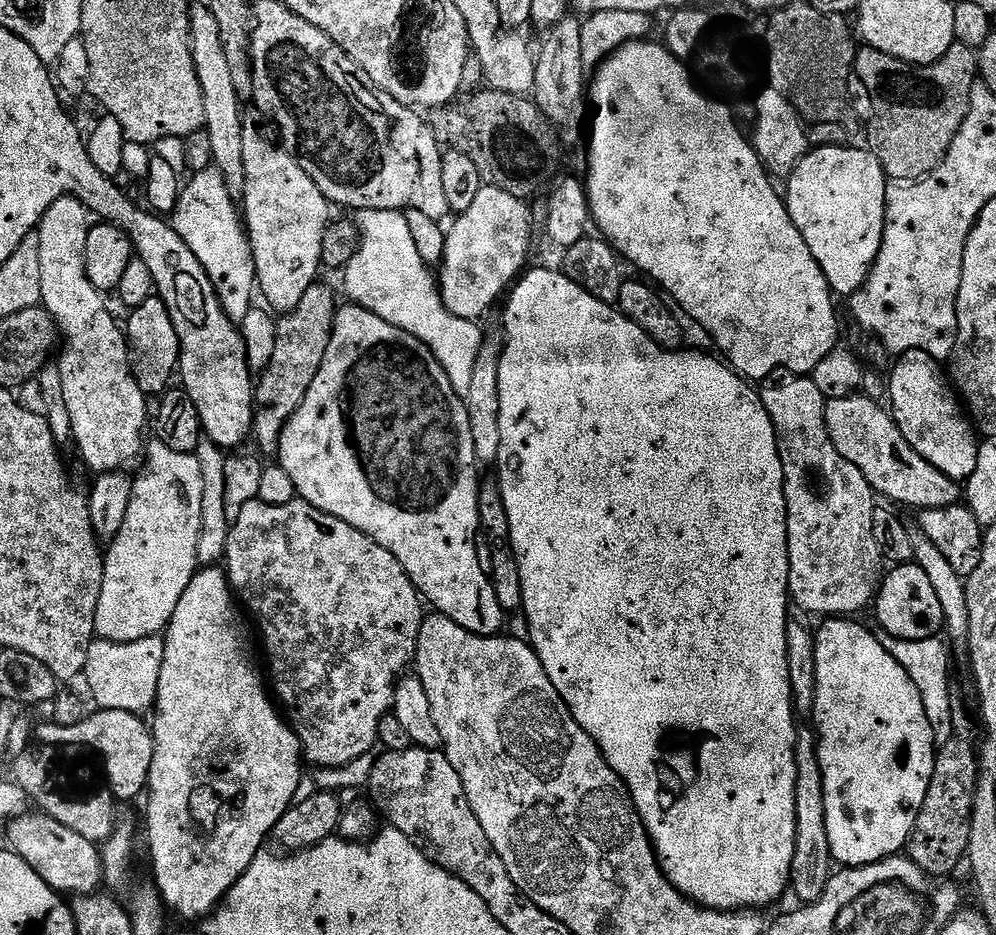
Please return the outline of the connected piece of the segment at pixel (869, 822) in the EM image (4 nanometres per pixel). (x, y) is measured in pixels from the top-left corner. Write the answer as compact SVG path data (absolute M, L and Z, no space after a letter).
M828 618L820 629L815 629L816 689L810 720L816 736L832 859L844 868L861 868L887 860L907 845L918 810L926 802L926 790L930 790L938 745L930 718L926 718L922 694L910 682L910 674L898 666L877 633L852 620L855 619Z

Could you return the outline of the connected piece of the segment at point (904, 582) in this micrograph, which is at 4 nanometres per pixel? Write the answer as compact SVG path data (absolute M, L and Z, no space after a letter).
M914 562L898 564L891 571L883 577L874 601L876 620L884 627L883 635L899 640L931 640L939 637L946 624L942 602L938 602L938 593L934 591L934 585L922 566Z

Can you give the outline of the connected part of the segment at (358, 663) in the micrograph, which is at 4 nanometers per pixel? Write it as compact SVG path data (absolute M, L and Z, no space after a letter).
M257 498L247 502L237 520L230 524L222 567L228 574L228 583L232 585L237 601L245 609L248 607L252 611L252 616L260 627L260 636L264 639L264 652L268 655L268 668L272 671L270 684L274 689L275 699L286 713L292 731L300 739L303 759L307 763L309 760L316 768L337 768L373 751L378 744L378 722L382 722L382 718L392 712L396 682L409 671L410 665L415 661L418 634L422 630L422 622L426 615L422 597L410 582L406 570L402 570L398 558L394 558L390 550L378 546L378 542L362 534L362 530L310 506L305 500L297 498L286 502L286 506L270 506Z

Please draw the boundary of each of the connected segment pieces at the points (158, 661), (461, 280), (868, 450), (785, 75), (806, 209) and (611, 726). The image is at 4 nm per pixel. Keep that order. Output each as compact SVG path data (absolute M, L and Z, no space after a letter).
M157 634L138 638L132 642L110 642L93 639L86 654L86 666L82 677L88 683L87 695L96 699L95 707L106 710L126 710L144 714L155 705L158 694L158 678L164 661L164 636Z
M483 186L470 210L455 217L452 229L446 232L444 259L438 265L440 297L450 314L479 321L525 271L524 262L532 248L532 216L528 206L514 194L506 194L506 190Z
M857 394L827 401L824 409L826 430L830 434L830 442L834 442L834 450L838 450L850 466L858 466L858 470L862 470L862 478L866 478L877 497L885 496L893 500L888 501L893 505L905 504L915 510L945 508L961 503L961 485L942 474L942 470L930 466L930 462L926 462L922 454L906 442L891 411L881 401Z
M796 2L788 3L783 10L776 10L767 17L768 20L768 52L766 48L766 60L768 56L768 80L767 87L773 88L778 93L784 95L790 103L797 109L805 121L813 120L816 124L848 124L853 123L854 115L852 112L851 102L847 96L847 83L850 81L856 66L856 54L858 51L858 40L854 35L854 28L847 23L845 17L835 16L834 14L826 14L822 10L818 10L810 2L804 4L796 4Z
M828 144L825 148L813 147L809 150L798 161L786 182L788 182L786 203L794 226L798 226L802 238L806 238L810 254L818 258L818 266L822 266L822 274L826 274L826 282L833 293L837 297L851 298L866 282L878 258L878 250L882 246L888 205L886 194L890 187L888 175L882 170L878 158L867 147L839 148L836 144Z
M536 268L525 271L511 285L507 293L508 305L504 308L504 332L500 349L500 369L498 370L498 426L502 430L502 446L496 459L498 479L502 502L506 506L506 518L510 522L510 551L518 562L518 574L522 574L522 613L529 622L529 641L538 654L546 670L546 678L554 682L554 690L566 702L570 714L590 734L590 738L600 748L606 762L622 778L632 796L634 806L642 818L644 828L652 839L652 848L664 877L670 881L687 900L693 900L702 908L717 910L764 910L783 892L787 893L792 878L791 864L794 862L795 850L795 782L797 780L795 764L796 733L798 718L793 709L793 694L790 684L790 670L787 669L787 622L790 617L790 597L788 579L790 578L790 558L788 557L788 515L786 514L786 494L784 493L784 471L778 442L774 434L774 422L762 406L759 391L745 380L735 368L723 359L704 350L669 350L659 348L654 341L634 322L630 322L620 313L619 307L598 302L594 294L582 290L578 282L565 276L563 271L552 268Z

